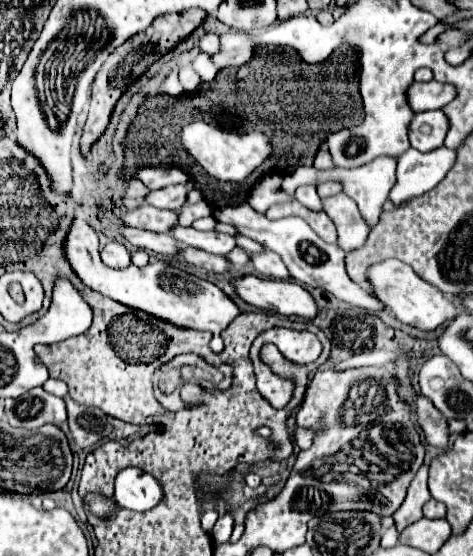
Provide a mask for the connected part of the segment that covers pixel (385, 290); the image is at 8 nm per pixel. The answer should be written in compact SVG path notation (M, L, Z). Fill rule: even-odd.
M385 260L369 268L369 280L377 298L383 300L383 304L395 314L395 318L421 332L433 332L441 326L447 326L457 316L457 308L437 288L423 282L409 265L399 260Z

